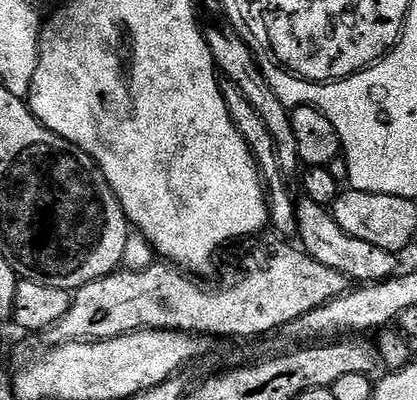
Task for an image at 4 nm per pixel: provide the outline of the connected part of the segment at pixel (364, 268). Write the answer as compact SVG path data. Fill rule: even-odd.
M300 196L296 198L296 233L299 245L318 264L326 264L326 268L334 268L334 272L342 272L349 280L356 284L371 284L385 282L387 278L397 273L397 255L386 248L377 248L366 240L354 240L332 219L331 209L314 204L314 200Z

